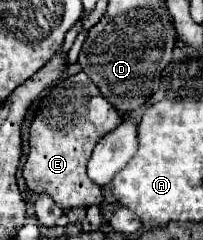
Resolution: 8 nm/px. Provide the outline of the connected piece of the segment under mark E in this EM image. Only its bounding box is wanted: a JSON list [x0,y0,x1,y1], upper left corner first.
[22,72,122,210]

